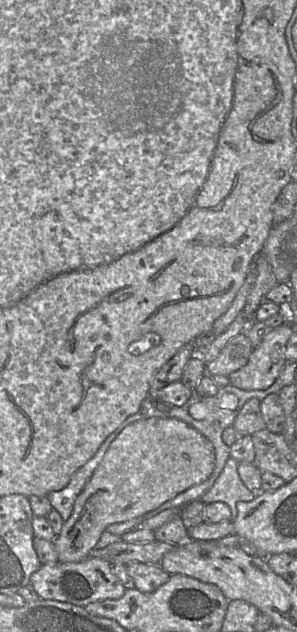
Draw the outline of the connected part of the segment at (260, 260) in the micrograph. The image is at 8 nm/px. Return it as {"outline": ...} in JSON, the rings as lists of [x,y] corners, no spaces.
{"outline":[[[258,255],[254,262],[257,268],[256,282],[241,313],[247,320],[253,320],[254,314],[265,300],[266,294],[278,284],[270,264],[262,255]]]}

